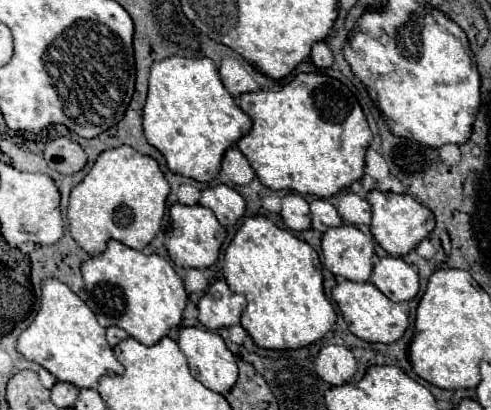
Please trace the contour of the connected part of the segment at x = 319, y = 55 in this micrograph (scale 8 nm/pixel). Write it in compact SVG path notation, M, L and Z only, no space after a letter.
M318 41L318 43L314 43L314 45L312 45L310 59L314 61L314 65L316 65L318 69L326 69L326 67L330 67L330 65L332 65L334 55L332 55L332 51L328 49L328 45L326 45L324 41Z

